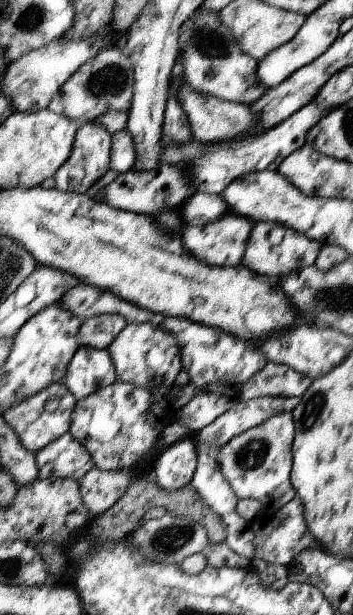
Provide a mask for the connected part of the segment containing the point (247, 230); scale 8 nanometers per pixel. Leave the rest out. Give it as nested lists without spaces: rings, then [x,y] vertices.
[[[230,211],[213,220],[213,223],[187,227],[183,233],[183,243],[197,259],[205,259],[209,265],[239,265],[254,225],[249,218]]]

